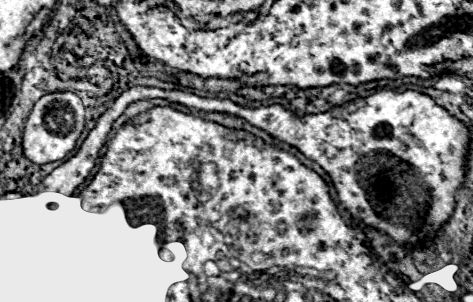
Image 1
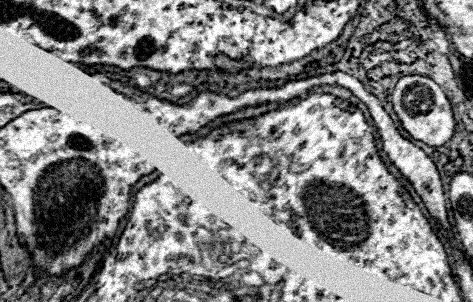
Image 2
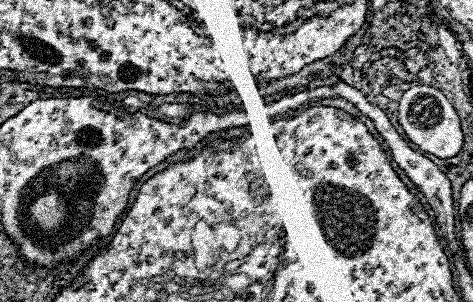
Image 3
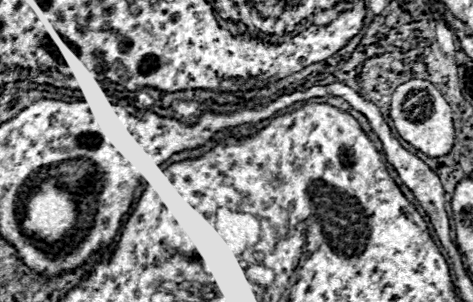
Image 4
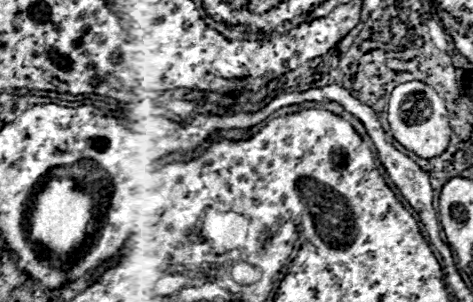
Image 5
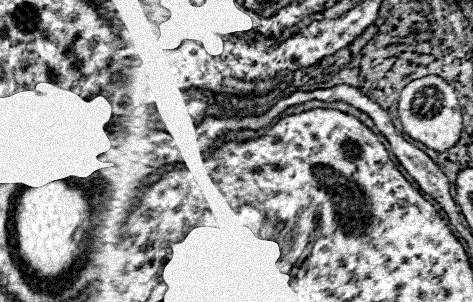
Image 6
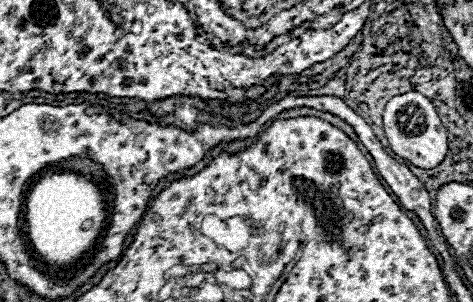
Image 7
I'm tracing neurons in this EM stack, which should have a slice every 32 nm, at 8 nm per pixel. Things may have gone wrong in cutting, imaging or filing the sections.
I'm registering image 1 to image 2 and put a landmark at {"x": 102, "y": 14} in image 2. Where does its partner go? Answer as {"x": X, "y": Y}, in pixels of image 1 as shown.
{"x": 378, "y": 31}

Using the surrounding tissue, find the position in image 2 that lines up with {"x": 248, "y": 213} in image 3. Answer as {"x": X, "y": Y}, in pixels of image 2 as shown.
{"x": 256, "y": 196}

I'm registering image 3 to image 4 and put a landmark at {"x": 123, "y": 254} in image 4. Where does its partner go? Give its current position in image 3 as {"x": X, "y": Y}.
{"x": 118, "y": 253}

